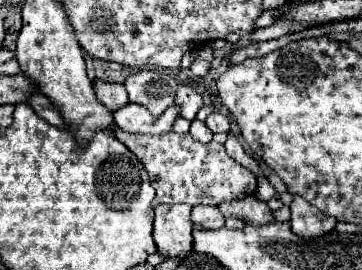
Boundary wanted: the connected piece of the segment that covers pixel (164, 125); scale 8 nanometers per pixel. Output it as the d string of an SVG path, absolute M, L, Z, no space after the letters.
M128 103L128 107L120 107L120 111L114 111L114 121L122 131L128 133L152 133L152 135L160 135L160 133L168 133L172 129L174 119L178 117L178 109L176 105L172 105L162 117L152 117L148 113L148 109L138 107L136 103Z

